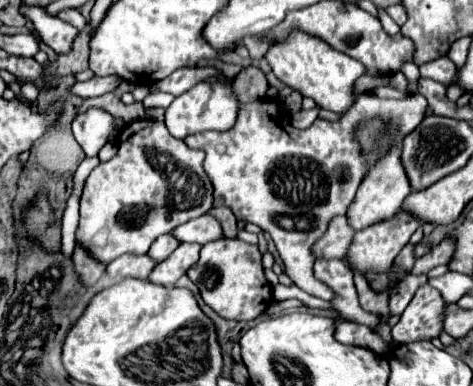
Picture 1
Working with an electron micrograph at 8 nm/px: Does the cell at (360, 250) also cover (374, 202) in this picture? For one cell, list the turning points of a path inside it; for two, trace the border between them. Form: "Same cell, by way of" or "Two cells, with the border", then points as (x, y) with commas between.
Two cells, with the border (355, 231), (366, 229), (376, 222), (382, 222), (382, 220), (394, 216), (401, 209)

